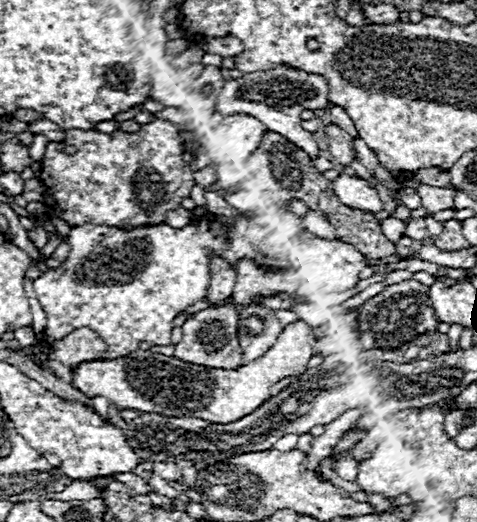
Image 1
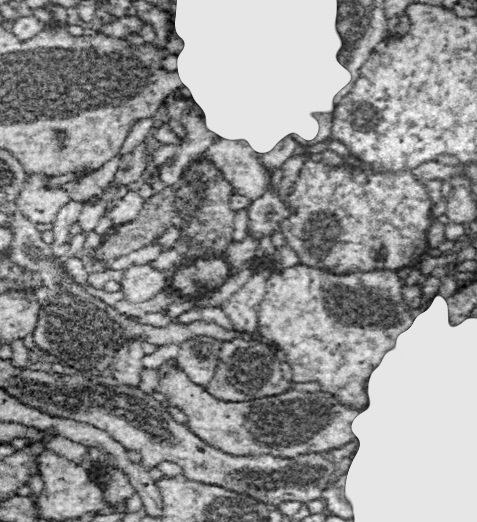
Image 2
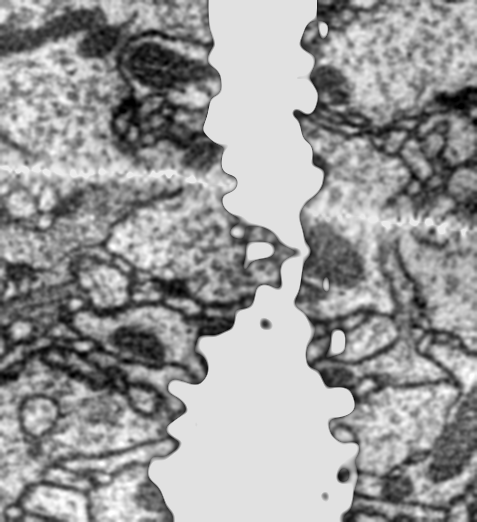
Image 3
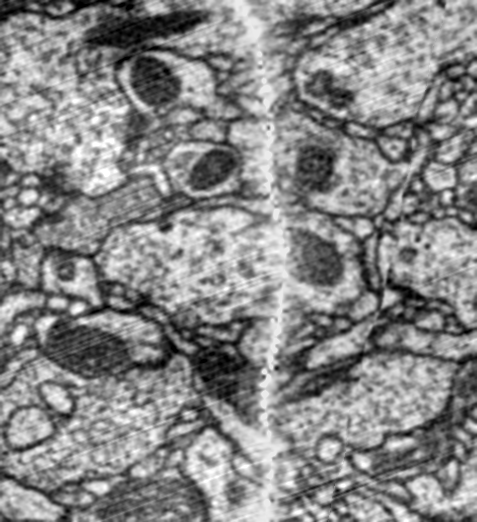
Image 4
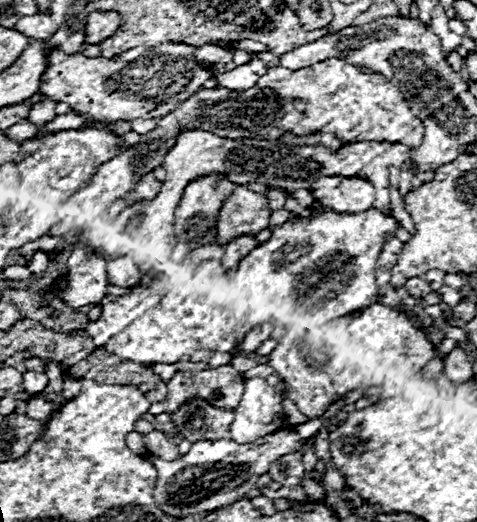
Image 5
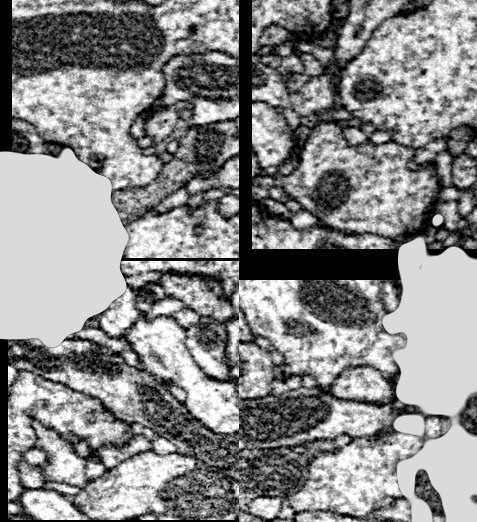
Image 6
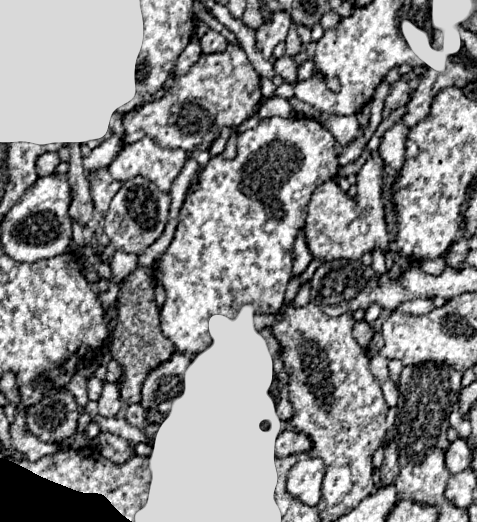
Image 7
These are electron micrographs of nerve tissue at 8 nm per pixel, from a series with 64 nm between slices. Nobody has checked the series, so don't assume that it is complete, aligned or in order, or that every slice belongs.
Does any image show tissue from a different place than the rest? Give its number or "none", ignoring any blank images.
none

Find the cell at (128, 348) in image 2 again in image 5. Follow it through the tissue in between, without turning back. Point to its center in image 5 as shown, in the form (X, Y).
(87, 279)

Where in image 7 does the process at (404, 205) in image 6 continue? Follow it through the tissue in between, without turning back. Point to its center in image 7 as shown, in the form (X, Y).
(222, 89)

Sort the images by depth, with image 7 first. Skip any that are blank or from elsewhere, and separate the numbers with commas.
7, 4, 3, 5, 6, 1, 2

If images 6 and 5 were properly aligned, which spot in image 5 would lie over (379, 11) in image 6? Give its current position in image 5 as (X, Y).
(379, 519)

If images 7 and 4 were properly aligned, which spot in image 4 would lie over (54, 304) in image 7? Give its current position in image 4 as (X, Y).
(90, 125)

